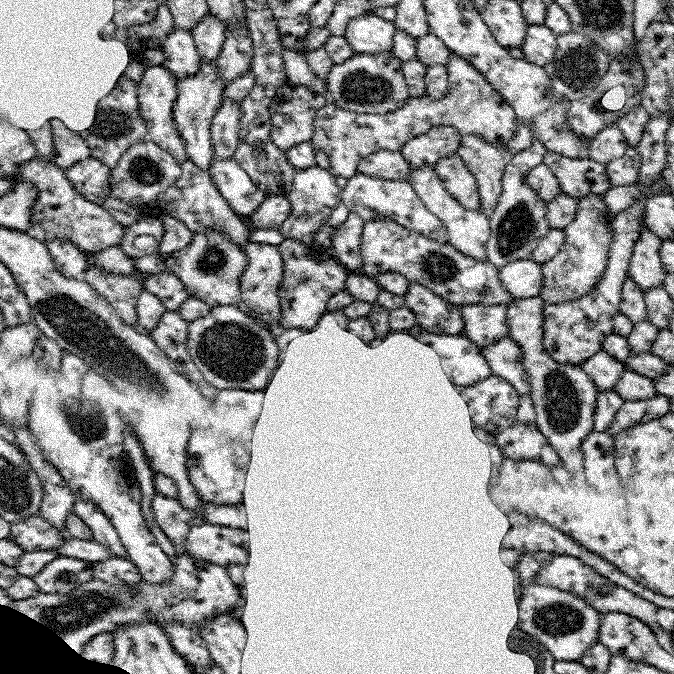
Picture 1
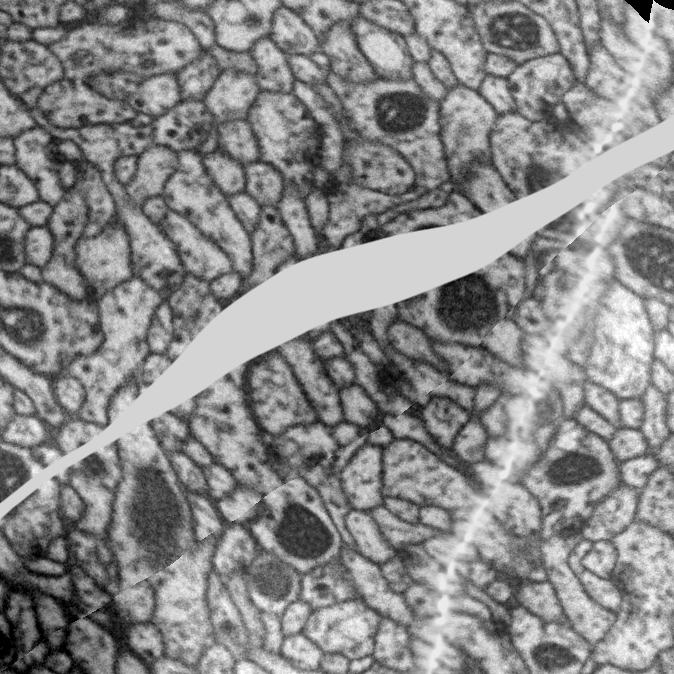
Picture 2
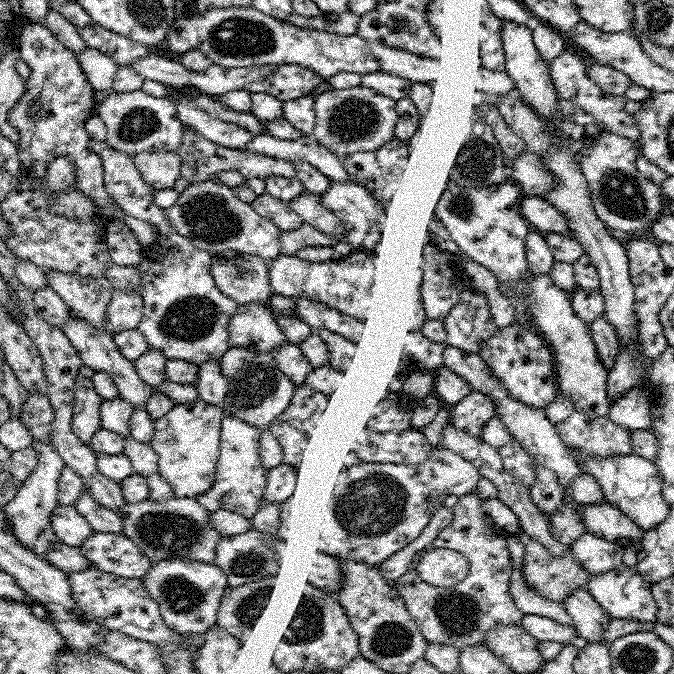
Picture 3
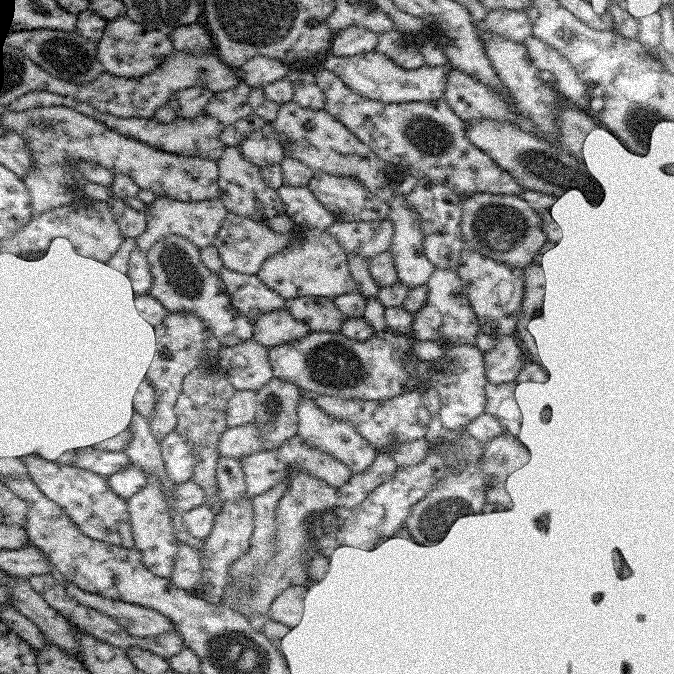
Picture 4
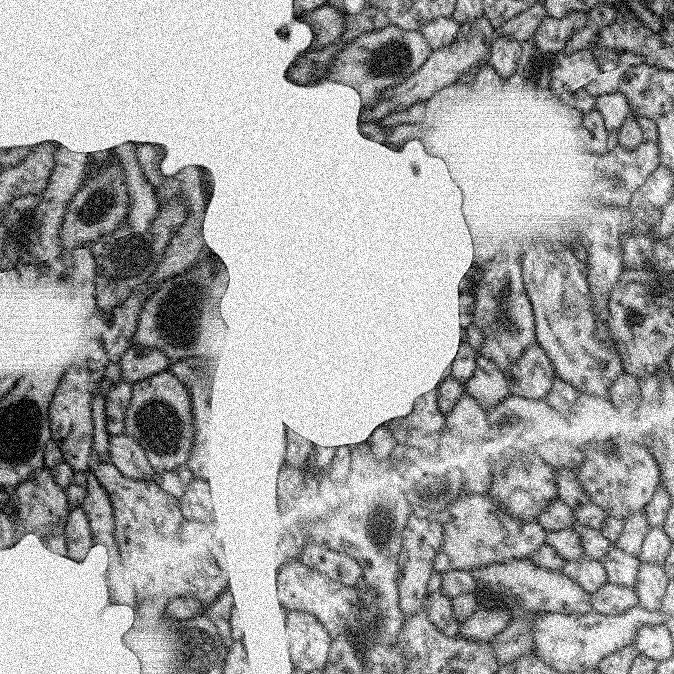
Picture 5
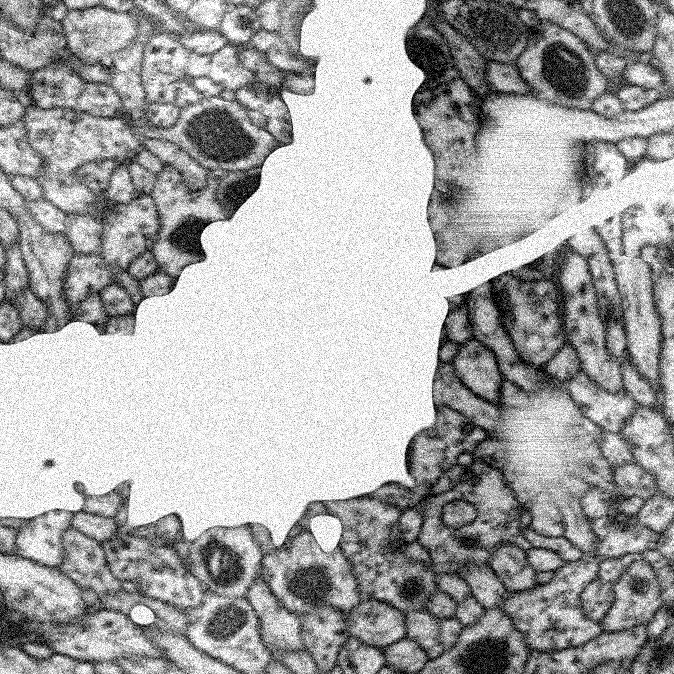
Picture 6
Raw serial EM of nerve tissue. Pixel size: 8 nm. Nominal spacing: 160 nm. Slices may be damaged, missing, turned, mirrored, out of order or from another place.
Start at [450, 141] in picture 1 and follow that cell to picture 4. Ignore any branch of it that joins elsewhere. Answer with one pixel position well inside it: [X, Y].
[361, 484]

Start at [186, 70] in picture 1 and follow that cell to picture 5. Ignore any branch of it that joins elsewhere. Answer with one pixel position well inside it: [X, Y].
[475, 42]

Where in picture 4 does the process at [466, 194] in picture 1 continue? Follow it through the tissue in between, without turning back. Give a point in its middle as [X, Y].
[263, 470]

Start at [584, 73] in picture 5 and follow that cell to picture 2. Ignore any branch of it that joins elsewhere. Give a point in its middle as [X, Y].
[231, 95]

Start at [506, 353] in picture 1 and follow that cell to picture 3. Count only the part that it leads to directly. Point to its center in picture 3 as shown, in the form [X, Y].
[290, 362]

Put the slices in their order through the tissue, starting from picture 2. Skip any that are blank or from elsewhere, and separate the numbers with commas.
2, 3, 6, 5, 4, 1

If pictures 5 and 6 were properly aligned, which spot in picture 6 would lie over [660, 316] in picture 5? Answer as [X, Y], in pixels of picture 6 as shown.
[351, 536]

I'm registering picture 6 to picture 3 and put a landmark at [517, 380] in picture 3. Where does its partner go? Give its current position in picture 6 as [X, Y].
[519, 320]

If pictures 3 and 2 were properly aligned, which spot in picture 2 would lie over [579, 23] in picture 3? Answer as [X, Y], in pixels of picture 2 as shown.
[114, 638]

